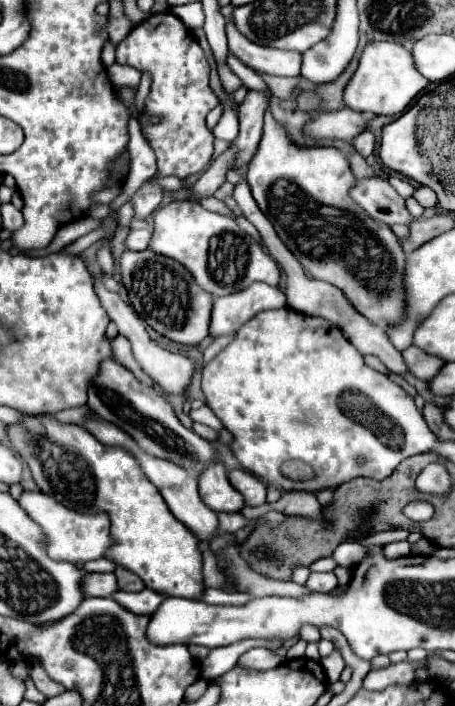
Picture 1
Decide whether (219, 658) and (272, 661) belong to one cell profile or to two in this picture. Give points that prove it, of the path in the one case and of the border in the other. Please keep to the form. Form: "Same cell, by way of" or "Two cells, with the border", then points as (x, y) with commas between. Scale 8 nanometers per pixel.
Two cells, with the border (237, 666), (239, 658), (250, 649), (265, 647), (271, 649), (274, 652)

